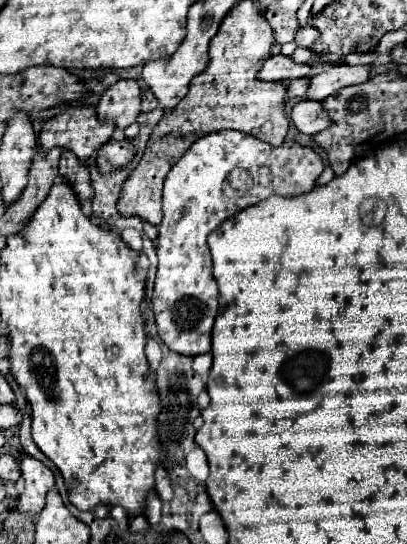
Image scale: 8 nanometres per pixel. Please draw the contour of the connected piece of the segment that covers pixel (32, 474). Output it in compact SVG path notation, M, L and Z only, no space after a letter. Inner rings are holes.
M29 454L19 456L21 474L25 478L25 492L17 500L17 508L31 516L39 514L45 506L45 494L55 486L53 472Z

